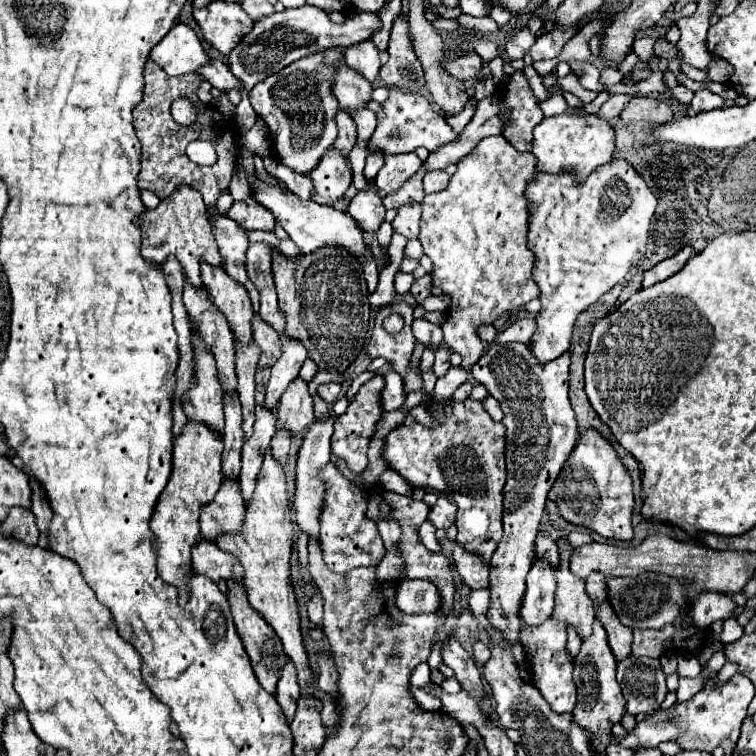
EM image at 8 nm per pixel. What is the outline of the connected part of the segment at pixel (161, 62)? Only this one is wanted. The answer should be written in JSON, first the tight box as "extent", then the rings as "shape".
{"extent":[149,23,209,77],"shape":[[[177,23],[177,25],[167,33],[167,37],[163,37],[163,39],[151,49],[149,59],[151,59],[153,63],[157,63],[167,75],[179,77],[179,75],[193,73],[195,69],[199,69],[199,65],[207,65],[209,55],[205,53],[205,49],[203,49],[203,45],[201,45],[197,33],[195,33],[189,25]]]}

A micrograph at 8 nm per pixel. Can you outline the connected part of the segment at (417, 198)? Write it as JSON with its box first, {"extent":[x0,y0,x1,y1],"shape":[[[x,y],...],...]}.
{"extent":[383,173,425,209],"shape":[[[415,173],[405,185],[403,189],[399,189],[393,195],[387,195],[387,199],[383,199],[385,209],[397,209],[401,205],[409,205],[409,203],[421,203],[425,197],[423,193],[423,177],[419,177],[419,173]]]}

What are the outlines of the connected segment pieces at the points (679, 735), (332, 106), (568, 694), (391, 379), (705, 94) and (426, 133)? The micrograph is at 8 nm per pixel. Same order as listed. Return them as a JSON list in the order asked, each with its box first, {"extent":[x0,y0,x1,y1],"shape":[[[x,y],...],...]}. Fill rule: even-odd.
[{"extent":[613,675,755,751],"shape":[[[715,675],[707,681],[705,689],[699,691],[687,703],[679,703],[669,707],[667,711],[655,711],[647,721],[637,723],[635,731],[629,733],[625,739],[613,739],[613,743],[627,745],[629,749],[637,749],[639,745],[657,747],[663,741],[675,739],[681,749],[699,749],[699,751],[713,751],[715,747],[723,747],[725,751],[735,749],[735,741],[739,739],[741,721],[747,715],[747,705],[755,695],[755,687],[749,683],[745,675],[733,675],[733,679],[721,687],[715,687]]]},{"extent":[249,53,339,175],"shape":[[[317,53],[269,75],[249,95],[253,109],[263,117],[271,133],[271,155],[301,175],[309,175],[319,165],[325,149],[337,139],[335,115],[339,103],[331,97],[331,73],[335,69],[323,65],[323,55]]]},{"extent":[521,619,577,713],"shape":[[[549,619],[549,625],[539,627],[521,625],[521,645],[525,649],[527,663],[531,667],[531,683],[539,689],[543,699],[557,713],[569,713],[577,701],[577,689],[573,683],[573,661],[571,655],[567,655],[565,643],[567,643],[567,629],[563,629],[563,625],[555,625],[553,619]]]},{"extent":[381,369,405,411],"shape":[[[393,369],[383,371],[385,377],[385,387],[381,391],[381,409],[383,411],[395,411],[405,405],[405,393],[401,385],[401,377]]]},{"extent":[691,89,725,113],"shape":[[[701,89],[695,93],[693,101],[691,101],[691,113],[703,113],[703,111],[713,111],[713,109],[721,109],[725,105],[725,101],[711,93],[709,89]]]},{"extent":[367,87,457,155],"shape":[[[389,87],[387,101],[381,105],[381,111],[375,113],[377,127],[367,143],[367,149],[373,153],[381,153],[381,155],[397,155],[397,153],[411,153],[417,147],[427,147],[429,151],[435,151],[439,149],[439,145],[455,141],[457,135],[453,133],[453,129],[445,122],[442,115],[431,110],[421,112],[421,108],[431,108],[425,97]]]}]

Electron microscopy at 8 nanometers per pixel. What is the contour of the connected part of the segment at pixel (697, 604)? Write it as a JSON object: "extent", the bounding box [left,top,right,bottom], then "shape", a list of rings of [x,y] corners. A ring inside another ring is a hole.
{"extent":[691,593,735,627],"shape":[[[701,593],[691,603],[691,617],[693,625],[709,627],[713,621],[725,621],[735,615],[735,601],[729,595],[721,593]]]}

